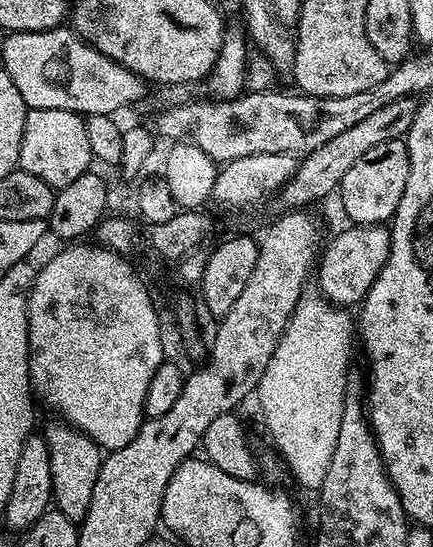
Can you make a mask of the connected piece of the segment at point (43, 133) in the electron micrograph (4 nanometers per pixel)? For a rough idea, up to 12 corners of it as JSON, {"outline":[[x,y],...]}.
{"outline":[[30,109],[18,167],[49,187],[91,170],[85,118]]}

